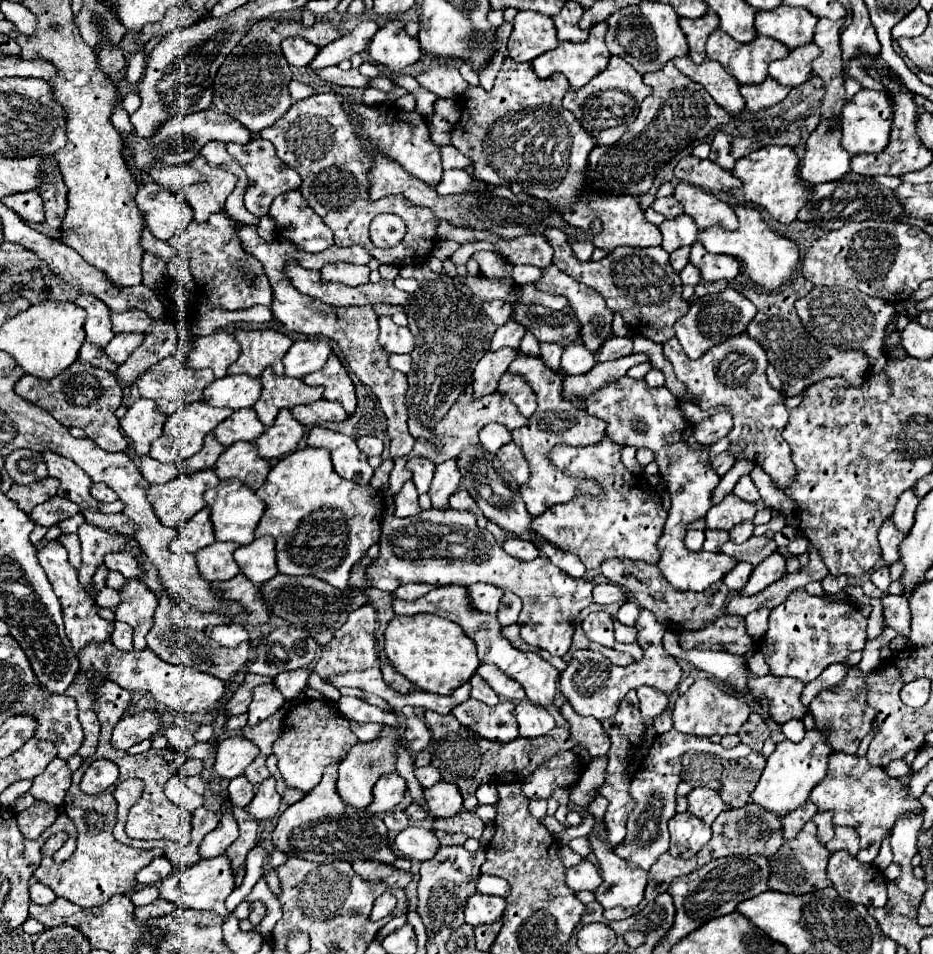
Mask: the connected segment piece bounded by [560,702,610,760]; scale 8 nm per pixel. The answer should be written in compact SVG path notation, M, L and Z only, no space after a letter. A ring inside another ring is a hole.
M568 702L562 704L560 714L570 726L570 740L574 740L578 746L582 746L592 760L602 758L608 752L610 738L606 736L604 728L598 720L594 720L592 716L576 714Z

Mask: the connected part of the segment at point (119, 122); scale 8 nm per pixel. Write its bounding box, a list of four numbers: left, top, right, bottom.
[112,100,134,136]

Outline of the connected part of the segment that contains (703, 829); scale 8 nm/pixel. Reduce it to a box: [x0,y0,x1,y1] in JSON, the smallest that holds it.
[668,812,712,858]

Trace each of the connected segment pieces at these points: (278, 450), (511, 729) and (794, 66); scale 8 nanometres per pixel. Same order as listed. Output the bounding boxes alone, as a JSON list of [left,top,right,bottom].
[[256,408,304,460],[452,698,518,744],[770,42,820,86]]

